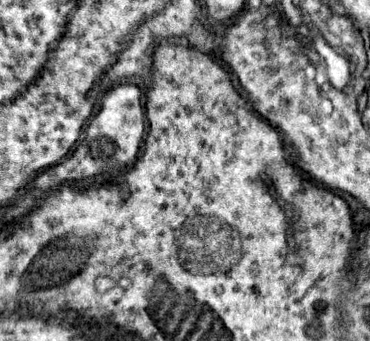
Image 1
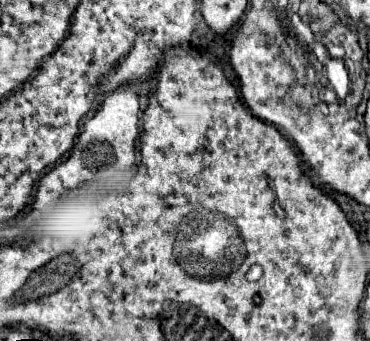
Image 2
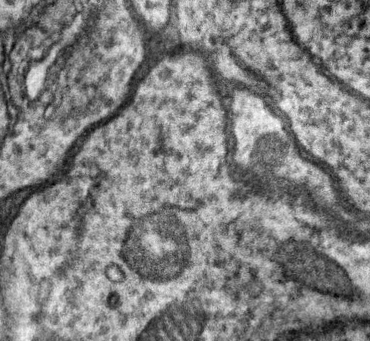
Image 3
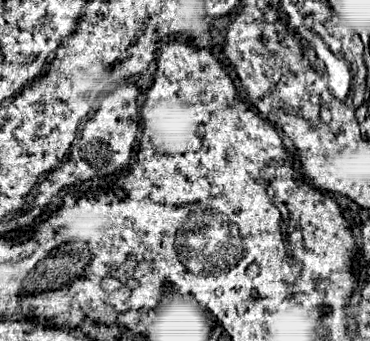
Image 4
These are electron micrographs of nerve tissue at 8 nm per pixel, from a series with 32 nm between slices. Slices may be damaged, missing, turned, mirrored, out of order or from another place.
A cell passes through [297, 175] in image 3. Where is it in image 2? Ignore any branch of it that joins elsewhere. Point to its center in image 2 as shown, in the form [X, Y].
[106, 150]

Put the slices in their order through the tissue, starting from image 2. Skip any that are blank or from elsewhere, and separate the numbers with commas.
2, 3, 4, 1

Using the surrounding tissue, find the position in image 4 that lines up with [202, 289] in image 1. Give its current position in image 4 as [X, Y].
[202, 289]

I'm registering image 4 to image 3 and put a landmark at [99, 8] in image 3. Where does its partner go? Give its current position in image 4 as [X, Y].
[274, 3]

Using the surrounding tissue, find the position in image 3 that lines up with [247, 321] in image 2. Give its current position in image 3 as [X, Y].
[123, 322]

